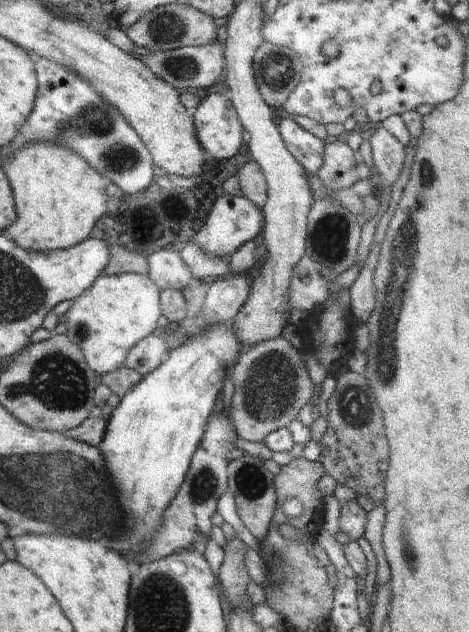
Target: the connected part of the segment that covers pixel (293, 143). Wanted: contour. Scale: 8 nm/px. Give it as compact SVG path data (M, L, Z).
M283 118L277 125L281 138L303 169L316 176L323 161L325 141L306 131L295 119Z

